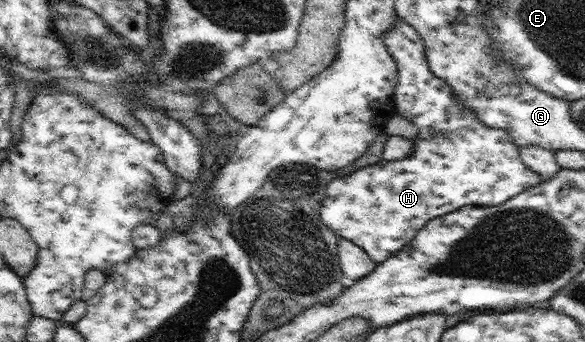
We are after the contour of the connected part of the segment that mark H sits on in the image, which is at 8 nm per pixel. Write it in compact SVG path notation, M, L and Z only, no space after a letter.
M396 18L394 26L384 34L384 43L397 64L398 81L394 94L396 112L418 128L417 136L412 139L412 155L391 162L382 158L377 164L334 178L328 183L320 205L321 220L337 238L354 242L376 264L385 262L389 256L409 244L432 218L462 207L499 206L543 181L522 161L518 146L506 130L483 124L469 107L461 104L446 80L433 76L427 64L425 43L410 24Z

